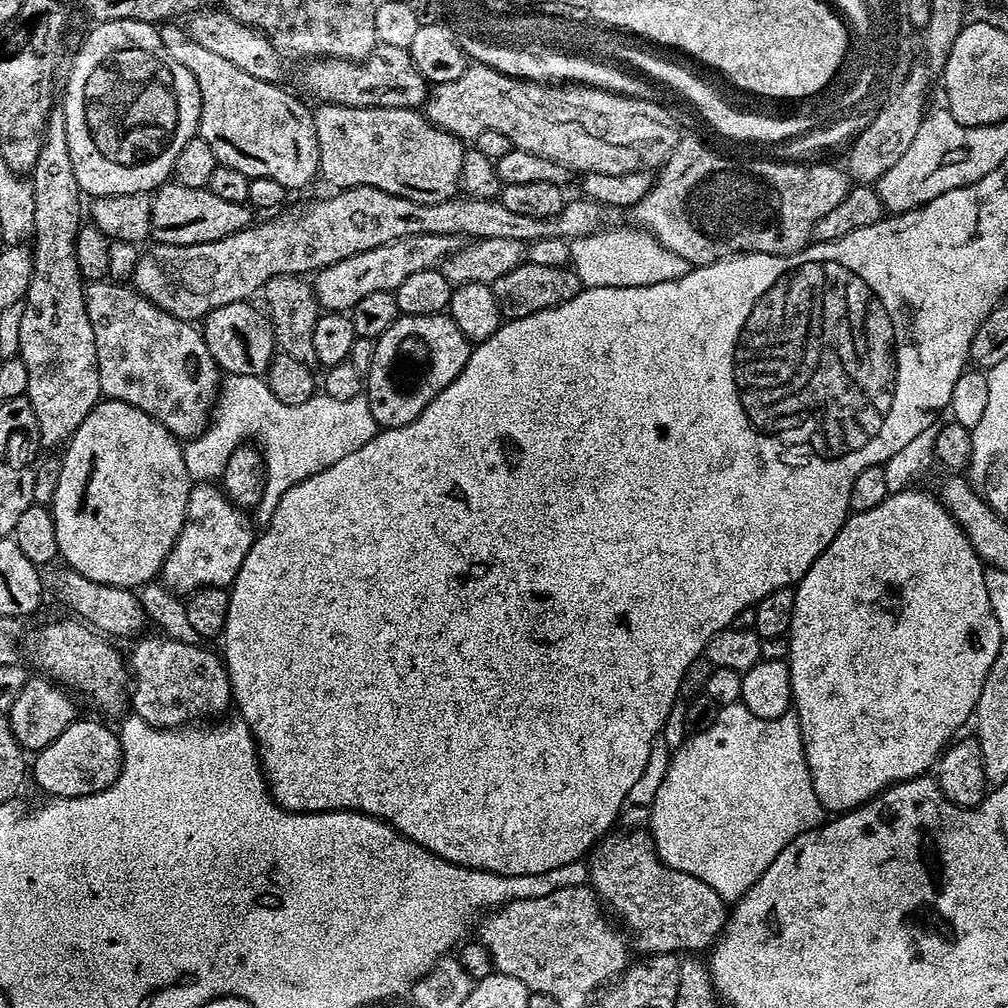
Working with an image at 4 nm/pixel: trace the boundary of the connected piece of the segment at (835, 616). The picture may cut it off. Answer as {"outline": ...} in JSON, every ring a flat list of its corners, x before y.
{"outline":[[912,490,893,491,874,510,849,515,826,550,810,566,800,583,795,585,794,614,788,631,788,668,792,683,794,715,800,723,804,757,810,770,814,794,832,814,843,814,867,804,886,788,925,775,939,761,943,751,964,723,973,719,987,671,994,664,1001,644,1000,627,986,594,986,568,956,525,956,519,935,495]]}

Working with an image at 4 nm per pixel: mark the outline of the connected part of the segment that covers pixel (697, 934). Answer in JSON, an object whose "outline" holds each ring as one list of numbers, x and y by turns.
{"outline":[[647,831,632,832,629,836,618,837,617,840,607,840,597,843,591,853,588,864,590,887,606,905,607,911,613,917,616,915,636,935,636,944,644,954,700,954,696,952,703,948,704,951,711,949,724,930,726,901,714,889,706,886,706,882,685,872,675,872,661,864,656,846]]}

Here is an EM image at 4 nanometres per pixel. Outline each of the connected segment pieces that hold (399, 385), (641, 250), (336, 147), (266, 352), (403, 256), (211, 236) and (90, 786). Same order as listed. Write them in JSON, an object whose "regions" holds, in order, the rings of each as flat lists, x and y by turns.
{"regions":[[[447,314,401,316,394,322,394,326,390,326,390,330,386,330,386,334,375,341,375,346,372,365,366,375,366,395,370,414,381,429,401,428,414,422,414,418,418,418,418,414,426,410,431,400,442,390,446,390,450,382,454,382,456,375,466,366,470,351,470,342,462,334,462,330,454,326,451,316]],[[639,227,612,228,609,232,598,230,589,236,571,241,571,267,584,288,601,288,602,286,650,286,658,282,670,282,682,278,690,270,690,265,678,254,666,250,656,241,650,232]],[[320,104,317,107,316,116,311,117,312,129,316,131,316,145,318,146,318,154,320,155,320,165,318,167,318,172,321,177,325,176,330,183,333,184,333,189,343,190,345,188,377,188,378,190,385,192,386,194,394,194,395,196,401,196,407,200,413,200,419,204,437,204,443,200,453,199,457,195,458,189,460,188,460,175,462,174,462,162,464,154,466,151,465,145,461,141,457,140,455,136,451,136,449,132,444,132,441,128,435,128,435,126,423,116,417,109,414,108,347,108,341,104]],[[239,300,230,306,218,306,218,310,214,310,210,315,205,316,202,321,202,335,217,368,236,378,263,377,267,373,274,355,272,328,268,317,259,307,258,309,251,308,250,305,251,303]],[[422,234,398,238,394,242,377,248,362,250,362,254,342,258,315,273,316,302,324,312,351,313,352,307,362,302,362,298,366,298,368,294,395,292,398,286,402,286,402,282,406,282,406,278,410,278,410,274,439,269,444,261,450,256,455,256,461,247,461,237,446,234]],[[165,182,152,196,151,235,162,244,201,244,245,231,243,203,224,201,205,188]],[[78,718,50,746,41,748,35,753,30,764,30,776,36,779,36,784,52,798,67,798,70,796,89,796,110,787,120,773,124,755,120,749,120,738,104,724,96,720]]]}

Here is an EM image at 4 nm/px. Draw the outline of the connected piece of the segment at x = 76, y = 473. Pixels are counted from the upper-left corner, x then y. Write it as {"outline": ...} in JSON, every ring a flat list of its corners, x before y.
{"outline":[[101,399,62,452,58,490,50,511,63,563,94,582,119,588,136,590,147,580,155,581,184,525,189,491,181,441,142,410,126,402]]}

